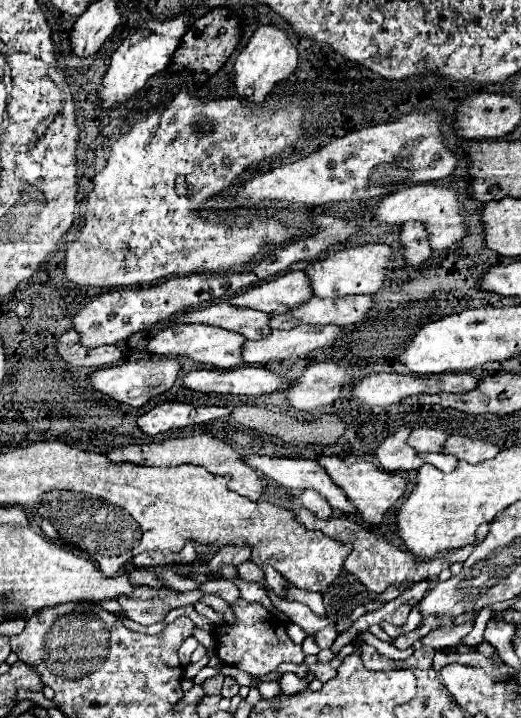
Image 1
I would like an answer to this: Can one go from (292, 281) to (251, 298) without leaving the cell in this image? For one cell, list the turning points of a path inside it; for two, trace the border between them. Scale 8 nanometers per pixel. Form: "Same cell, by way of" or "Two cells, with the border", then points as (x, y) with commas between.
Same cell, by way of (271, 288)

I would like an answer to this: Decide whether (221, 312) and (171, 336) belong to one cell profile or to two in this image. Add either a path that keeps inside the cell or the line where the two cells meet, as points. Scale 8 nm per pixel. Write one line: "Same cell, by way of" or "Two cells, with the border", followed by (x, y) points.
Two cells, with the border (177, 324), (197, 323), (209, 326), (222, 327), (222, 329), (235, 331), (237, 332), (237, 334), (244, 335), (244, 337), (247, 340)

